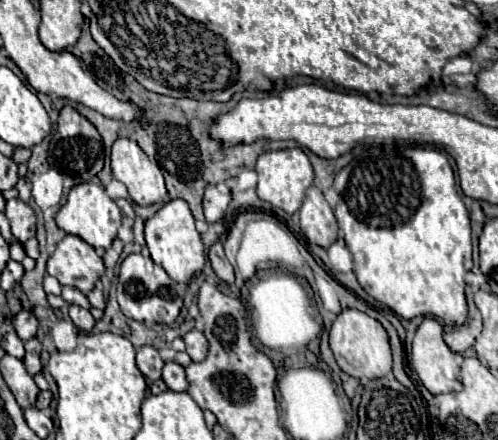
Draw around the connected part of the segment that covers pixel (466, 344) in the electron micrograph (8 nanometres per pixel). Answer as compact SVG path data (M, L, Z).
M471 319L458 328L444 332L443 339L452 352L463 353L474 345L482 330L482 321Z

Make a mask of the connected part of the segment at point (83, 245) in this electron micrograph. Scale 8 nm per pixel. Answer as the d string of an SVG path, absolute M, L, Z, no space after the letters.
M68 234L56 244L54 254L48 258L46 272L62 286L78 288L88 296L104 274L104 262L88 242Z

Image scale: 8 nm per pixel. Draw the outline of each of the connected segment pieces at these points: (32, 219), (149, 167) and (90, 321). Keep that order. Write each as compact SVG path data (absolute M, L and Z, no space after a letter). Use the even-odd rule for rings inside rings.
M20 198L6 200L6 216L10 220L12 234L16 240L24 242L36 236L36 216L26 202L22 202Z
M118 138L112 146L112 174L126 188L130 198L140 206L150 206L166 196L160 168L128 138Z
M76 304L70 306L70 318L72 318L74 326L76 326L78 330L82 330L82 332L90 332L90 330L94 328L94 324L96 324L96 320L92 318L92 314L90 314L88 310L76 306Z

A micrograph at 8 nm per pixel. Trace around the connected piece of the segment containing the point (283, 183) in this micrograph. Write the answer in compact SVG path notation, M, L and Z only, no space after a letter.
M300 148L264 152L256 162L256 172L258 172L258 196L276 208L282 208L288 214L294 214L302 206L304 192L312 186L314 180L310 160Z

